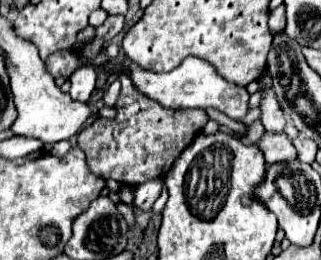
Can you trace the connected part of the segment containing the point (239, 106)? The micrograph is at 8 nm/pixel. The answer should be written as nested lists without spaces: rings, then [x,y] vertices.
[[[191,56],[185,58],[175,70],[169,72],[151,72],[151,70],[143,70],[139,64],[135,62],[103,62],[97,66],[97,70],[105,72],[105,74],[117,74],[121,76],[123,72],[133,80],[135,88],[149,96],[151,100],[157,100],[161,106],[165,108],[217,108],[221,112],[225,112],[229,118],[233,120],[241,120],[247,112],[249,112],[249,92],[243,86],[235,86],[229,84],[227,80],[219,78],[219,74],[215,74],[215,68],[207,62],[201,62],[199,58]]]

